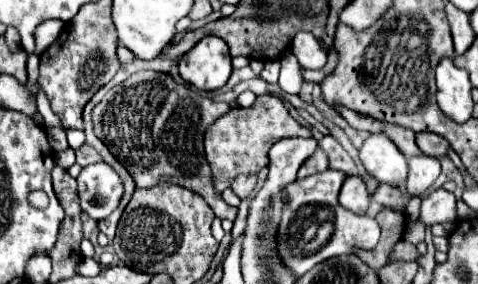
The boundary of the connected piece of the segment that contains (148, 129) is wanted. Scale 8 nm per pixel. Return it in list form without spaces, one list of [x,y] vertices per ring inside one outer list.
[[[137,71],[127,77],[123,83],[111,87],[107,95],[93,107],[93,133],[107,145],[107,149],[115,155],[115,159],[129,171],[137,189],[151,189],[159,183],[175,183],[197,191],[213,209],[219,219],[235,219],[237,209],[227,205],[211,185],[211,169],[203,151],[203,137],[207,127],[227,113],[235,105],[215,103],[211,99],[201,97],[185,85],[179,85],[169,73],[157,71]]]

